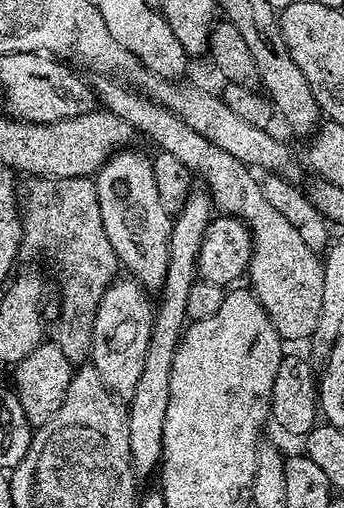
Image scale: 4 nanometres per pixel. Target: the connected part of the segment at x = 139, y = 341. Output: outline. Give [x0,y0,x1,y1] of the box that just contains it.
[91,278,154,397]

